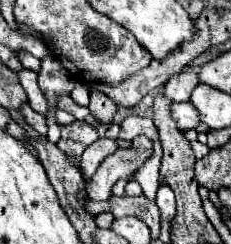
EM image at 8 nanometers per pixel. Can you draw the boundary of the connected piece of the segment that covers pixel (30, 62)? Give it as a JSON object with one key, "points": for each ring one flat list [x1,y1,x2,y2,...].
{"points":[[21,50,18,52,18,57,25,68,33,70,36,73,41,69,40,60,30,53]]}

